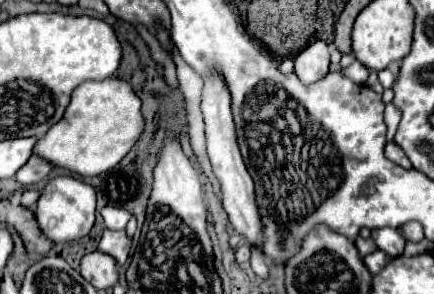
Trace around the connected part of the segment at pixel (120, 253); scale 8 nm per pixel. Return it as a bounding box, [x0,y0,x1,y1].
[99,229,131,265]

